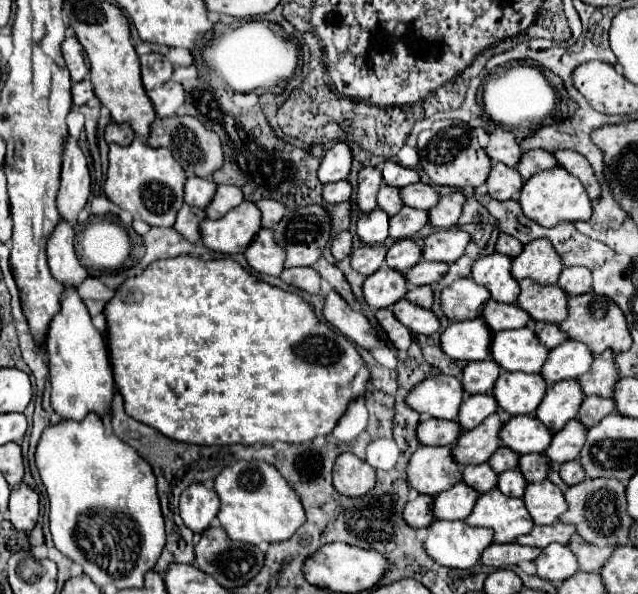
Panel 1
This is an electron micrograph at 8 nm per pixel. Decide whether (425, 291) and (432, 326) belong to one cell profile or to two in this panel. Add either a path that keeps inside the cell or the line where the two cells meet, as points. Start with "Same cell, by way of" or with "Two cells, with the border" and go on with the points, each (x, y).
Two cells, with the border (404, 299), (409, 300), (410, 303), (416, 304), (421, 308), (431, 309)

